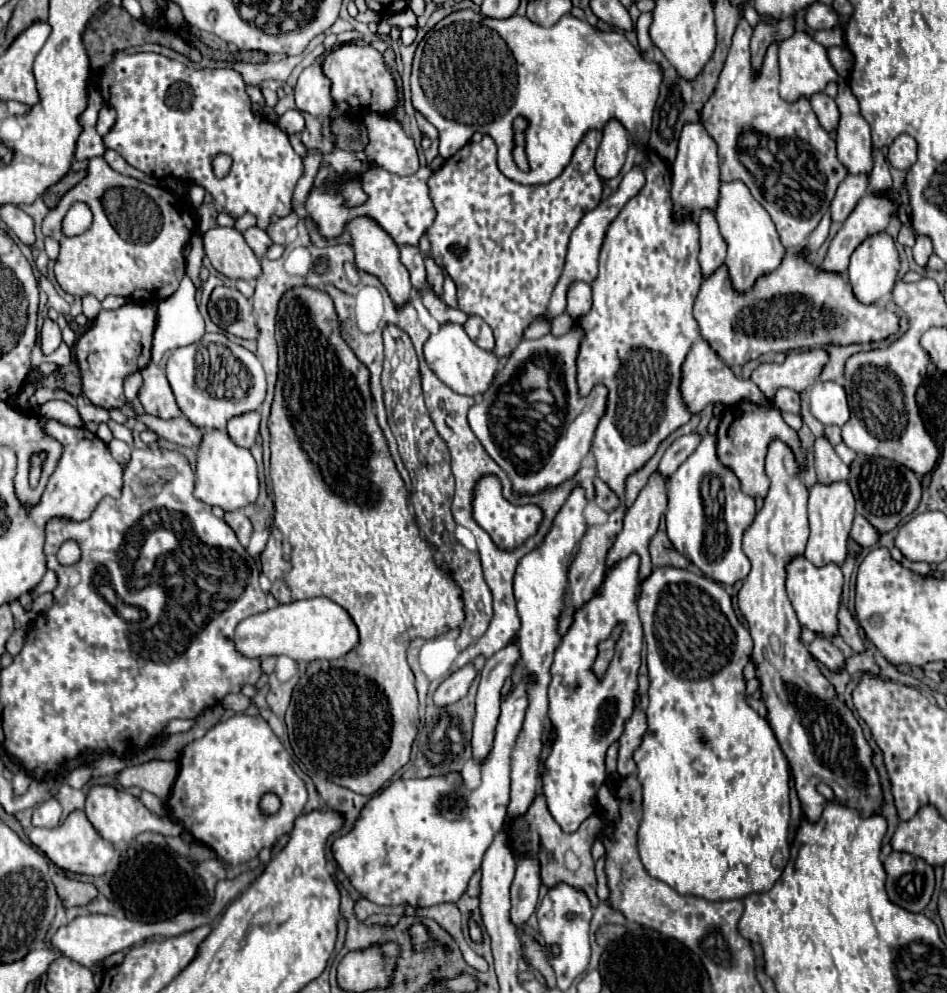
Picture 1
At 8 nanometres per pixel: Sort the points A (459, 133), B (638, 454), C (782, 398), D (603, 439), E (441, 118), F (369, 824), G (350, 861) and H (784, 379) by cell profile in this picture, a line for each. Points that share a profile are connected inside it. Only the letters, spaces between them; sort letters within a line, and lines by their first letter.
A E
B D
C
F G
H

